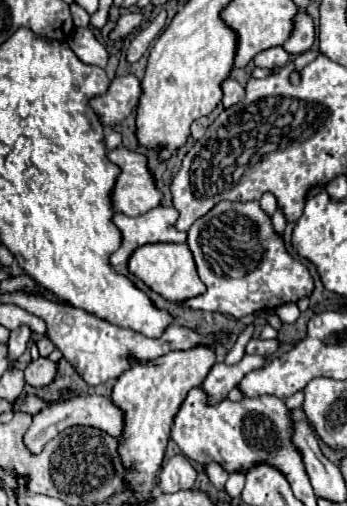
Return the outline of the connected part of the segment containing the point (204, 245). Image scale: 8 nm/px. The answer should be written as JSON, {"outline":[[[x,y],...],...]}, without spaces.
{"outline":[[[219,202],[205,216],[201,216],[187,232],[187,246],[197,264],[199,278],[207,286],[207,292],[189,300],[183,300],[181,306],[195,310],[209,310],[231,314],[235,318],[251,316],[257,310],[277,308],[287,302],[297,302],[303,296],[309,296],[313,290],[313,278],[309,270],[293,260],[283,246],[283,240],[273,232],[271,218],[261,210],[259,202]]]}

